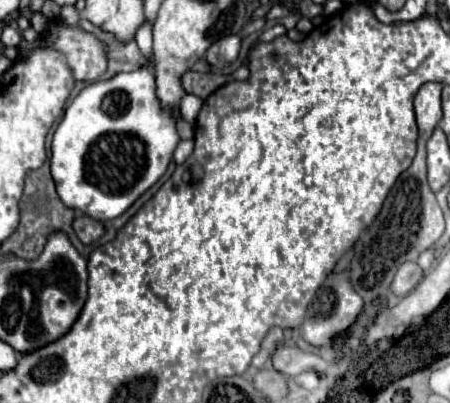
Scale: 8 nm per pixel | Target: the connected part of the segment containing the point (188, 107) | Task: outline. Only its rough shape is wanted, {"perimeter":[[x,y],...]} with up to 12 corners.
{"perimeter":[[185,95],[181,101],[181,115],[195,123],[203,99]]}

